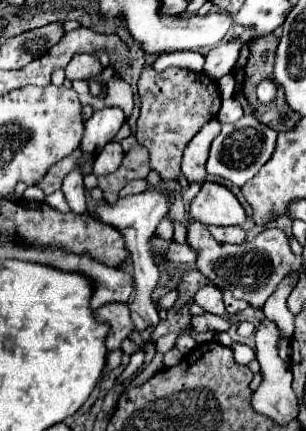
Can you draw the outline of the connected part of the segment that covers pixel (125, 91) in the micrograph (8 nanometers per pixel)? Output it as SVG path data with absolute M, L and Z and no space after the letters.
M111 77L109 83L107 83L105 105L107 107L121 107L123 113L125 113L125 117L129 119L131 111L133 111L133 91L131 91L129 83Z

